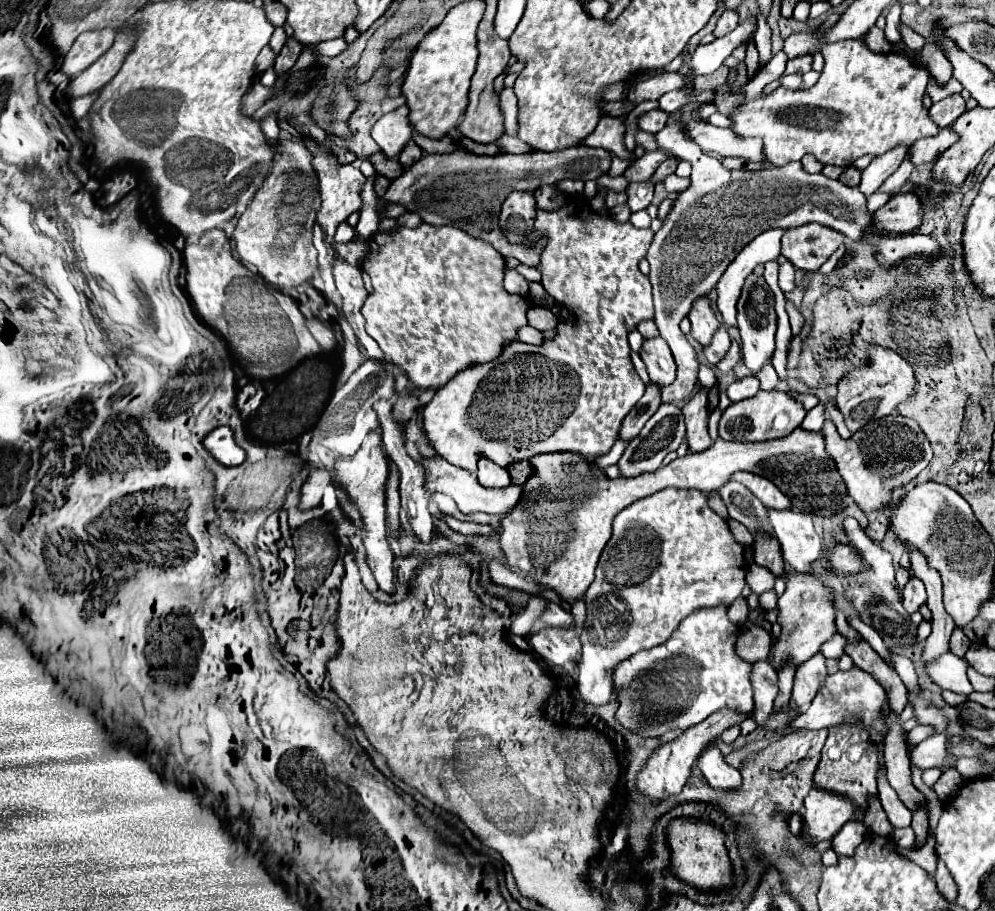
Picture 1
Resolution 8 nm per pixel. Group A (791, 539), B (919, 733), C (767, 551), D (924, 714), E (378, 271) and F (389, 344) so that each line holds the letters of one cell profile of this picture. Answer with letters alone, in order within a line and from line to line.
A
B
C
D
E F

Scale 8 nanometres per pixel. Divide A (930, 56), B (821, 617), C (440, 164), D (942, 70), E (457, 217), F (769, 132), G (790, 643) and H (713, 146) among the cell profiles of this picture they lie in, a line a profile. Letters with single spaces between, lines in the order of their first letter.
A D
B G
C E
F
H

